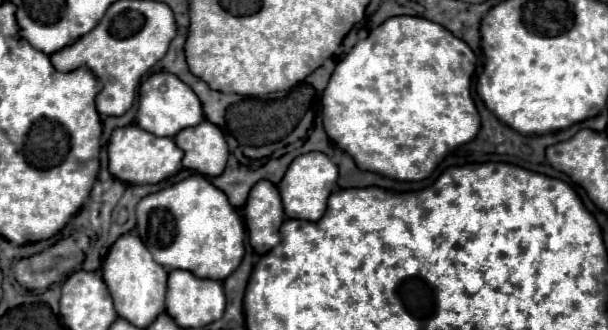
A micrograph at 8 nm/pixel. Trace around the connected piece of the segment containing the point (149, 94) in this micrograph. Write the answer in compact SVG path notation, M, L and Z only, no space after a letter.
M158 71L148 75L148 79L140 85L140 101L138 101L138 113L136 113L136 123L138 127L146 127L146 131L154 135L170 135L174 137L182 127L194 127L200 121L204 121L202 105L198 95L182 83L176 75Z

